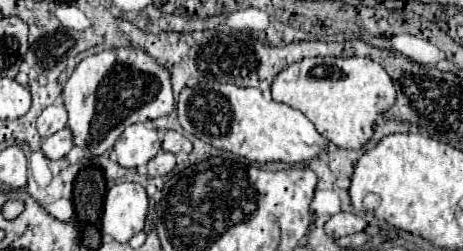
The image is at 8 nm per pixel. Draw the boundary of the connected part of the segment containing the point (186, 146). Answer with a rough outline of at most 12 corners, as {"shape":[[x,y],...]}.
{"shape":[[166,131],[162,149],[190,153],[192,143],[176,131]]}

